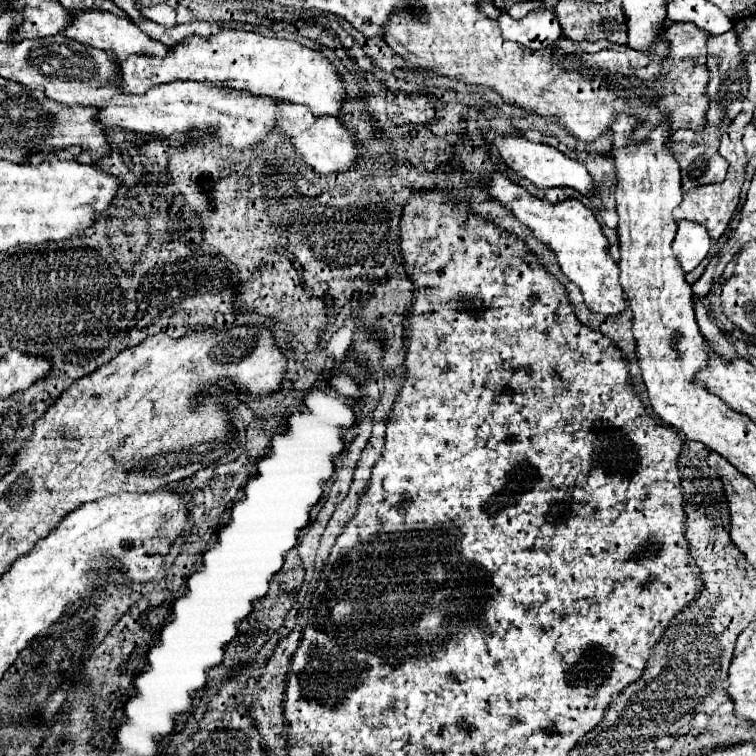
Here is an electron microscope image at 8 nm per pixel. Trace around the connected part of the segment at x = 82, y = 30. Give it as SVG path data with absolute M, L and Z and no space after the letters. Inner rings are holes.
M77 10L71 16L71 24L63 32L67 38L83 42L87 46L109 52L117 62L125 60L129 54L165 54L167 46L143 34L127 16L117 16L109 10Z

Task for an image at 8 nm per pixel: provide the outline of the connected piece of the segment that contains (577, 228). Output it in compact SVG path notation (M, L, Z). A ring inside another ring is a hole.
M495 174L489 180L487 190L495 196L497 202L509 208L521 224L531 228L533 236L539 242L547 244L553 250L563 274L581 288L583 300L591 312L617 316L627 308L627 298L621 290L621 284L617 282L617 262L613 262L609 254L609 242L603 236L595 214L585 204L581 204L579 200L549 204L547 200L539 200L537 196L527 194L523 186L513 184L503 174Z

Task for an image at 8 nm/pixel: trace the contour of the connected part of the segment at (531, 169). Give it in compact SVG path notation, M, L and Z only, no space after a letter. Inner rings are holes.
M497 136L495 138L495 148L501 152L501 158L507 162L509 168L513 168L515 172L519 172L523 178L531 180L537 188L547 190L547 188L573 188L581 194L589 194L589 196L597 196L597 188L593 178L589 176L589 172L585 170L583 164L579 164L577 160L567 158L565 154L561 154L557 148L547 146L547 144L535 144L523 136Z

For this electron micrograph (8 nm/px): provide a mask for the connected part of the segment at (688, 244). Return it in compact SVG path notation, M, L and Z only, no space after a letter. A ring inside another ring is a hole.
M689 220L679 222L679 230L675 236L675 256L683 272L691 272L693 268L697 268L711 246L713 240L709 238L705 226L699 226Z

